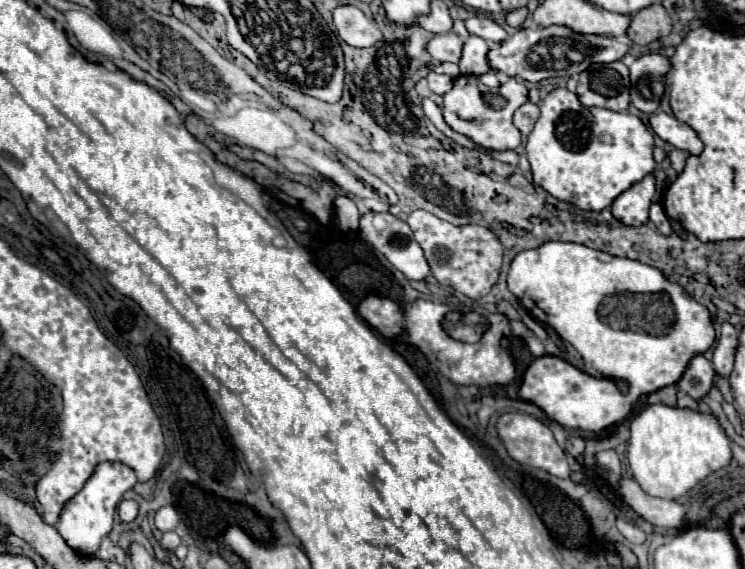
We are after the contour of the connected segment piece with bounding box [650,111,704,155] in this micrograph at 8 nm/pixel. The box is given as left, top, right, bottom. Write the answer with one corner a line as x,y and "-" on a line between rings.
662,111
654,113
650,117
650,127
654,129
654,133
662,141
666,141
666,143
674,145
676,149
682,149
690,155
700,155
702,149
704,149
696,131
690,125
678,121
674,115
668,115
668,113
662,113

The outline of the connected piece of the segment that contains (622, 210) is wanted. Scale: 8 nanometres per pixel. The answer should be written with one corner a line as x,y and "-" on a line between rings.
648,175
612,203
612,215
624,225
640,227
648,221
648,209
656,194
655,177

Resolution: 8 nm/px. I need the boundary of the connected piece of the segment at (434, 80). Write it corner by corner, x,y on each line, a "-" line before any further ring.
430,71
426,79
428,79
428,87
430,87
430,91
436,93
436,95
444,95
444,93
448,93
448,91
452,89
452,83
454,83
454,79
452,79
450,75
434,73
434,71

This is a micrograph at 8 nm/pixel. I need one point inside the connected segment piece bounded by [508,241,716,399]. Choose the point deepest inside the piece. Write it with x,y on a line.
630,325

